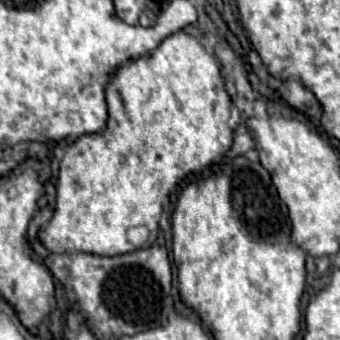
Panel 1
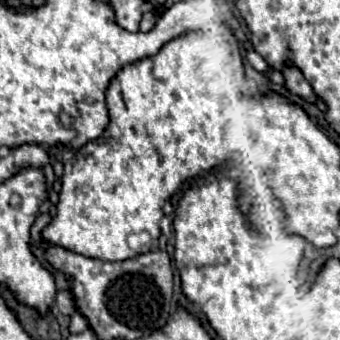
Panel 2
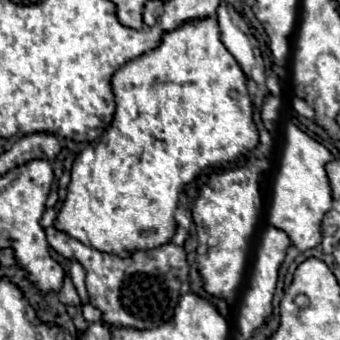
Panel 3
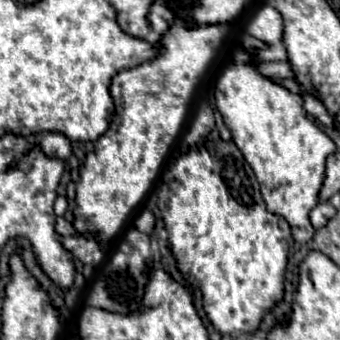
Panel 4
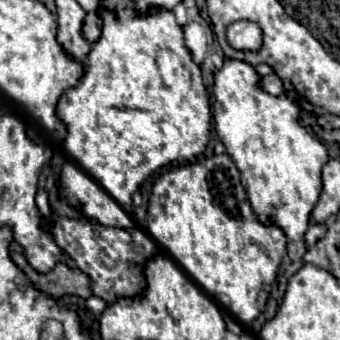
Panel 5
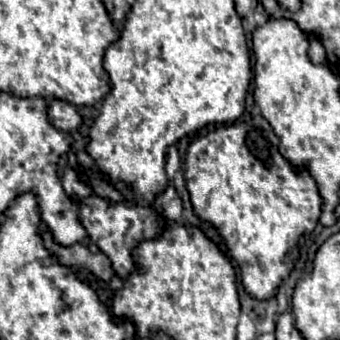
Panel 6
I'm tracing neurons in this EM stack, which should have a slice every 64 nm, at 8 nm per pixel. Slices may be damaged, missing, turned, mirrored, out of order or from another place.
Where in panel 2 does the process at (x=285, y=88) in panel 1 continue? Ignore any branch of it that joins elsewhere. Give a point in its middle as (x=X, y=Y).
(x=294, y=82)

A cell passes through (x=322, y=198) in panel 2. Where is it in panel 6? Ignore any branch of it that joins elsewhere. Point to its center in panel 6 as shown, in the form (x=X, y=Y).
(x=317, y=132)

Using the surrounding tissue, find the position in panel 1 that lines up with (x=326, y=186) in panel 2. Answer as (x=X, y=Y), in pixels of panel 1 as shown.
(x=328, y=192)

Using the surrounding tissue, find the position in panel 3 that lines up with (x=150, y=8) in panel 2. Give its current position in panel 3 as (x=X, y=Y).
(x=155, y=3)

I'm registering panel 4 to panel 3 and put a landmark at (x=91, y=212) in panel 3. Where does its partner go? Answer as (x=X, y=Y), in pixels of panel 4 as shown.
(x=100, y=219)

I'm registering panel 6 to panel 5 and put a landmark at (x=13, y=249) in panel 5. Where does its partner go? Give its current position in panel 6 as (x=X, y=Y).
(x=31, y=226)

